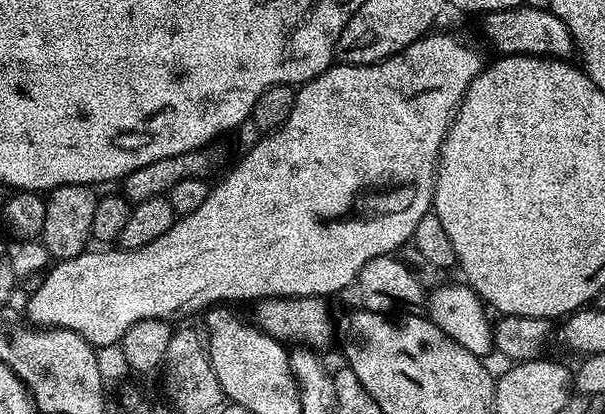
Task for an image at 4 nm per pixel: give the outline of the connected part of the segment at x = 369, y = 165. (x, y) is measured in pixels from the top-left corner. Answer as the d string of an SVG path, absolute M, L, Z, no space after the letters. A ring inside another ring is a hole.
M426 34L421 39L416 40L411 46L407 46L401 52L396 52L390 56L388 60L381 60L378 64L343 64L340 62L334 63L326 72L319 74L313 80L308 80L306 84L300 85L296 89L297 97L295 98L295 106L291 106L291 118L287 118L287 122L283 122L283 126L277 131L271 132L260 137L261 141L226 174L225 180L221 180L216 185L210 187L207 199L203 202L203 206L199 206L199 210L195 210L195 214L187 214L186 216L174 219L171 230L167 230L167 234L159 234L159 238L155 238L155 242L147 242L147 246L142 248L126 248L124 250L116 250L117 252L109 252L113 250L97 250L101 252L93 252L94 250L86 250L80 252L75 258L63 260L54 263L52 267L46 271L43 278L43 286L39 286L39 290L28 293L29 300L29 316L27 312L27 320L30 325L36 326L38 329L65 329L67 331L77 332L92 346L102 348L108 344L116 344L122 338L123 334L127 334L127 330L131 330L131 326L135 326L135 322L143 322L147 318L155 318L156 320L172 321L173 316L177 316L180 312L197 312L208 309L210 306L217 306L220 300L250 300L256 302L263 300L267 296L324 296L332 297L332 292L341 292L345 287L352 285L356 281L359 270L363 270L363 266L367 262L371 262L371 258L379 258L396 253L396 248L401 248L404 244L408 245L415 234L415 226L419 226L419 218L423 218L423 214L427 214L433 206L433 181L437 170L437 154L441 150L441 143L445 141L445 131L448 130L449 124L453 121L453 114L461 105L462 98L465 97L465 91L471 86L471 82L478 76L483 67L483 61L472 52L465 44L460 44L453 36L433 36L434 34Z

